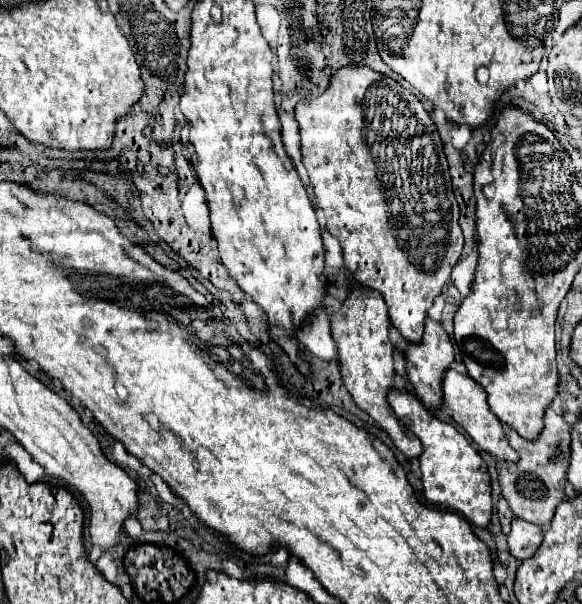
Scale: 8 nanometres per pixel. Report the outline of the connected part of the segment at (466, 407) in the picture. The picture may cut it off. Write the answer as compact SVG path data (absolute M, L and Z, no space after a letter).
M449 369L443 379L443 403L445 403L445 407L449 407L453 411L453 419L469 433L469 437L473 439L473 443L479 445L479 449L495 455L501 461L509 461L509 463L519 461L519 453L509 445L501 421L489 409L487 393L471 377Z

